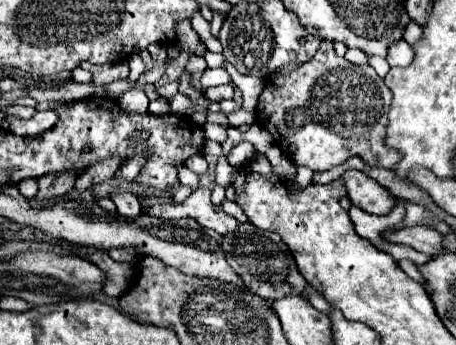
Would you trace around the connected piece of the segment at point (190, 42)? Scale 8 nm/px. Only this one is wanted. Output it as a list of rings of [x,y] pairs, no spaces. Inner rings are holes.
[[[179,20],[177,28],[175,28],[175,34],[177,34],[177,40],[181,42],[181,46],[189,48],[193,54],[201,56],[205,52],[205,44],[197,36],[197,32],[191,28],[191,20],[185,20],[185,22]]]

